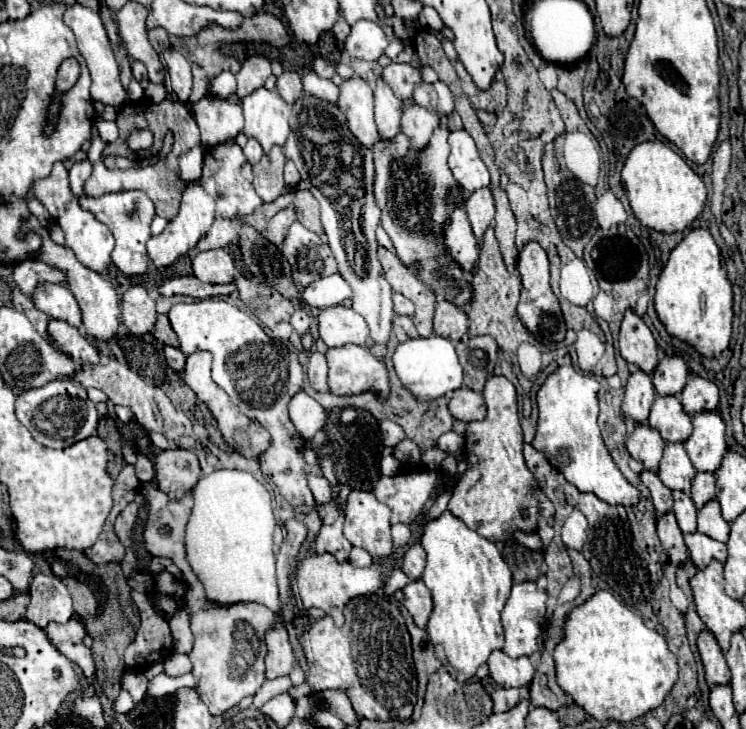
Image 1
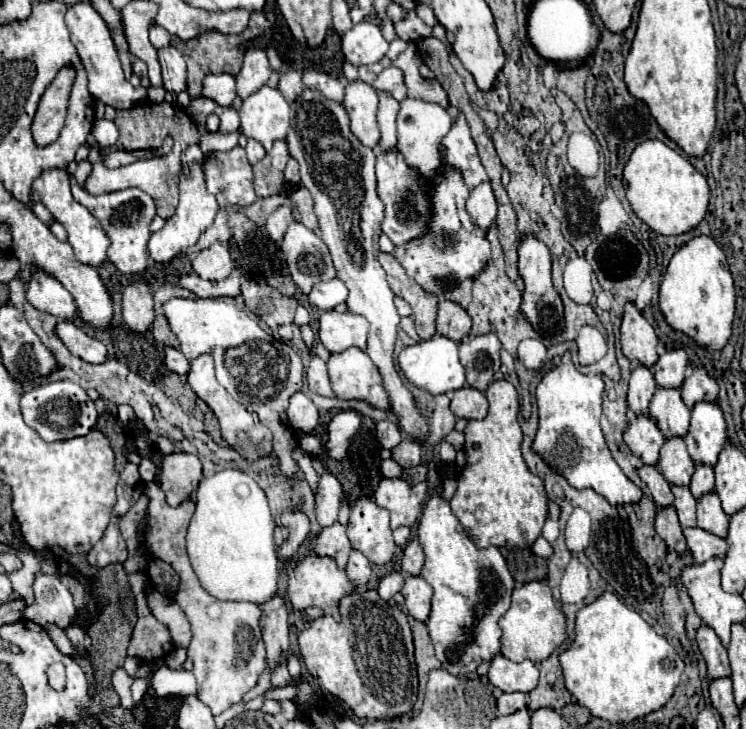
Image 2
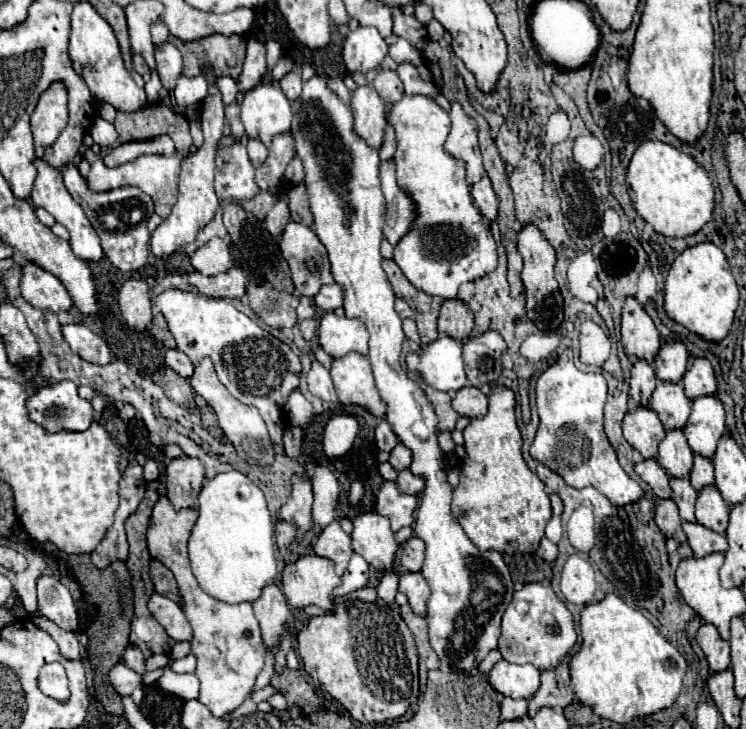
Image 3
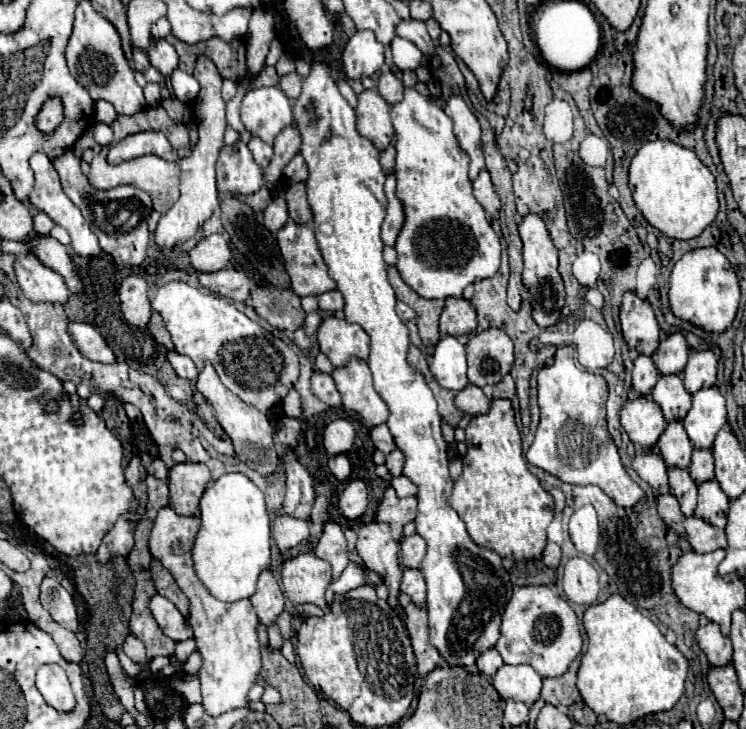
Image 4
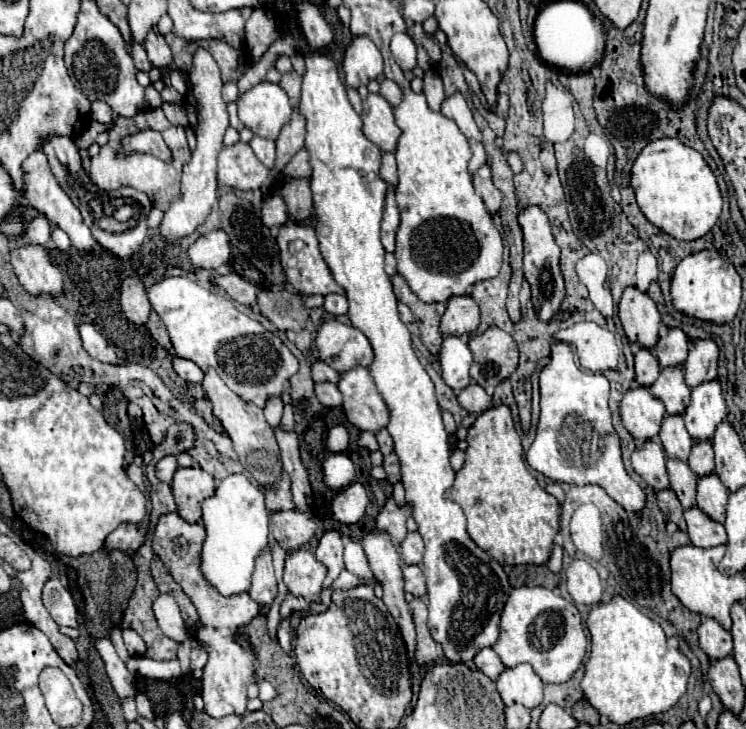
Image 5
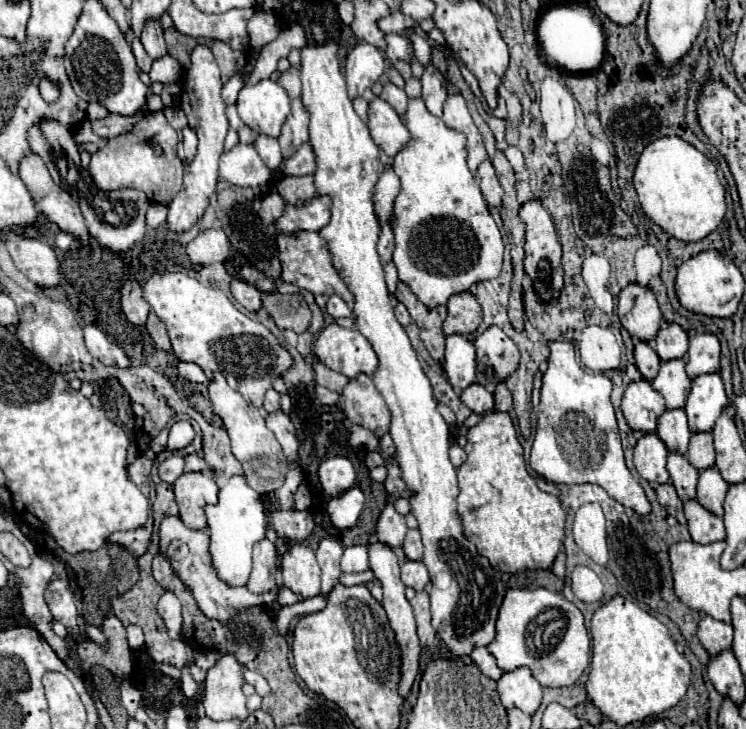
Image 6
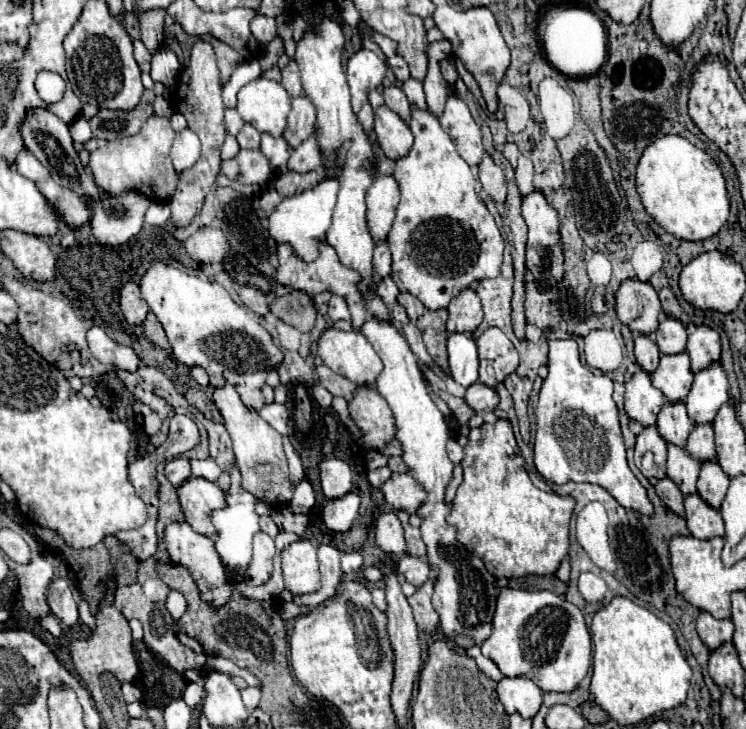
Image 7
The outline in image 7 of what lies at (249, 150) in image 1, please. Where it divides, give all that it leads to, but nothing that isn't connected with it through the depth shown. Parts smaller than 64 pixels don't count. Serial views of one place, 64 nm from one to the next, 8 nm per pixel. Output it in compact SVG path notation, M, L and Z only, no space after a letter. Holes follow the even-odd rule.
M262 134L260 150L268 158L272 168L284 168L290 158L290 150L288 150L288 144L284 142L284 138L274 138L270 134Z

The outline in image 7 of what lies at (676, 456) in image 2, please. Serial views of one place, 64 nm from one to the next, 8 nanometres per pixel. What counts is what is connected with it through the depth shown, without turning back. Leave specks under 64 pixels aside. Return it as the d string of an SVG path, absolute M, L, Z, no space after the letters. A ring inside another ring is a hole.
M684 402L664 404L664 408L658 414L656 428L658 428L658 434L668 444L676 444L676 446L684 448L686 446L686 438L692 432L692 420L686 414Z

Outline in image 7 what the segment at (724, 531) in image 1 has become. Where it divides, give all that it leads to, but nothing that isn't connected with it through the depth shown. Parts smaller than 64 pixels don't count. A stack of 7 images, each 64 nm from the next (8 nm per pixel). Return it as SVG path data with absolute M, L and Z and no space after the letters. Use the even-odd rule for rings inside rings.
M704 462L698 478L698 494L706 504L720 510L720 504L726 496L730 478L722 472L718 462Z

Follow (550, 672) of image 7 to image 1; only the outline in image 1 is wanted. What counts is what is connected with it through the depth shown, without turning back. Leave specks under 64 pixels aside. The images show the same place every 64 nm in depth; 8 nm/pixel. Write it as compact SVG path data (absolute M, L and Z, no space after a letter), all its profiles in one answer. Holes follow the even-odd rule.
M520 582L512 586L512 592L506 600L506 606L502 610L502 624L506 632L506 642L504 642L504 652L512 658L518 656L530 656L530 654L540 654L542 650L542 630L540 622L546 618L546 594L538 592L534 582Z

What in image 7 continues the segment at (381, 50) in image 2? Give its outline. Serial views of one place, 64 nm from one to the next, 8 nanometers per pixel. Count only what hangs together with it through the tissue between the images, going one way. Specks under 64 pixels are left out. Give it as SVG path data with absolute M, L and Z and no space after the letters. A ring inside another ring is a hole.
M360 48L348 60L346 78L348 78L348 86L350 86L350 96L352 96L352 108L356 112L368 100L366 98L368 90L374 90L376 86L380 86L384 76L386 76L386 64L372 50Z

